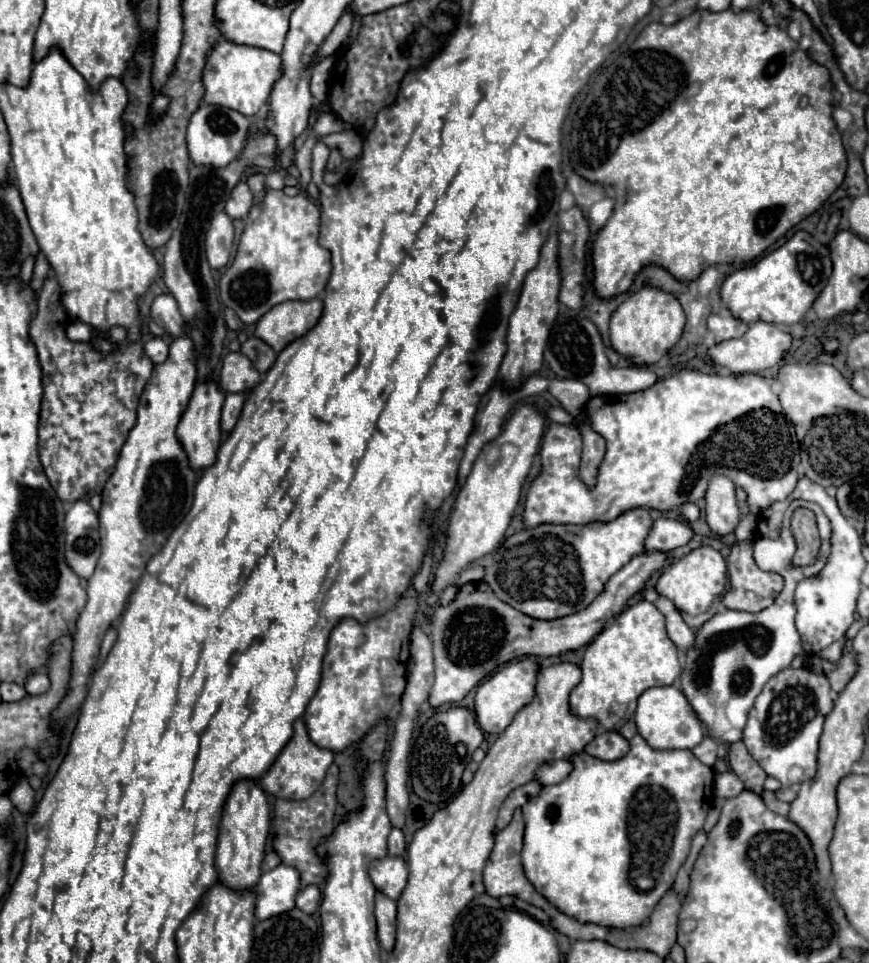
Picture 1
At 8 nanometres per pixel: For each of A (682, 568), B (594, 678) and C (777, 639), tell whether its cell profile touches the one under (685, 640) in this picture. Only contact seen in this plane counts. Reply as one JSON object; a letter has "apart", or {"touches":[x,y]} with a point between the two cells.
{"A":{"touches":[675,607]},"B":{"touches":[664,623]},"C":{"touches":[693,643]}}

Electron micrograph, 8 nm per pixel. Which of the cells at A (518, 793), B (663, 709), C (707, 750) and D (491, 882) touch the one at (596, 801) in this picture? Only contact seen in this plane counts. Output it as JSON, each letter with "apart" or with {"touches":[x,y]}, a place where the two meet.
{"A":{"touches":[530,797]},"B":{"touches":[660,749]},"C":{"touches":[694,757]},"D":{"touches":[522,863]}}

